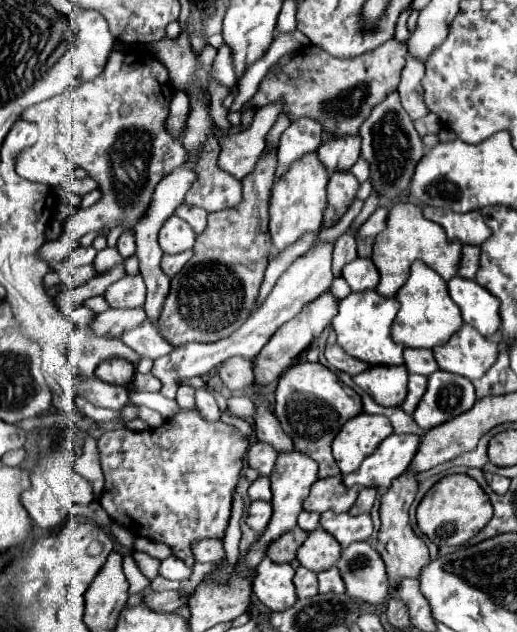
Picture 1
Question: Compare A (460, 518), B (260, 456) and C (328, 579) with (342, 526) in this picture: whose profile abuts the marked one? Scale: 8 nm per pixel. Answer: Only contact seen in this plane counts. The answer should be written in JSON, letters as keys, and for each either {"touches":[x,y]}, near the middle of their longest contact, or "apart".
{"A":"apart","B":"apart","C":"apart"}

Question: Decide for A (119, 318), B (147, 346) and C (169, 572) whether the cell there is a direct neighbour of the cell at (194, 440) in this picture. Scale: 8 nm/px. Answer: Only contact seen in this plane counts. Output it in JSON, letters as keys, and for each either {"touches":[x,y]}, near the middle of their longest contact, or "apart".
{"A":"apart","B":"apart","C":{"touches":[182,560]}}

